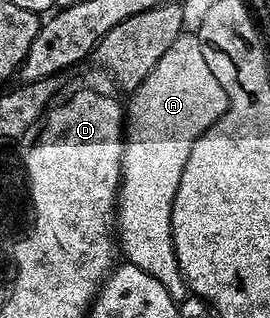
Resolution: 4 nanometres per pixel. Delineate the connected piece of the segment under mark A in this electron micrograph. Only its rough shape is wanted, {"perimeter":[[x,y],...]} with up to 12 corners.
{"perimeter":[[182,33],[129,98],[125,261],[187,297],[172,204],[226,94]]}

